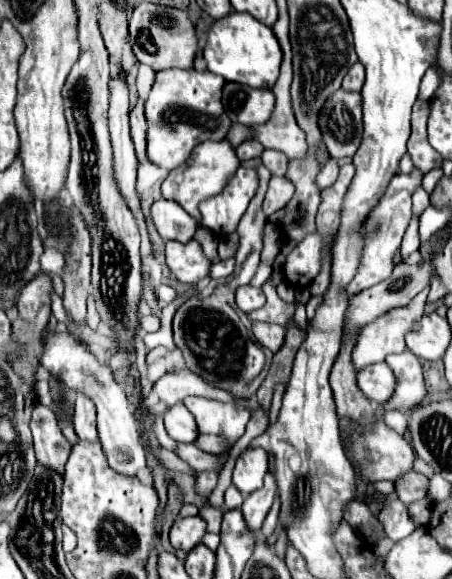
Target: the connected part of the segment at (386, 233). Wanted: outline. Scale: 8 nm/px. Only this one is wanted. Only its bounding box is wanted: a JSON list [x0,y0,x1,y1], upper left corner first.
[343,167,423,297]

